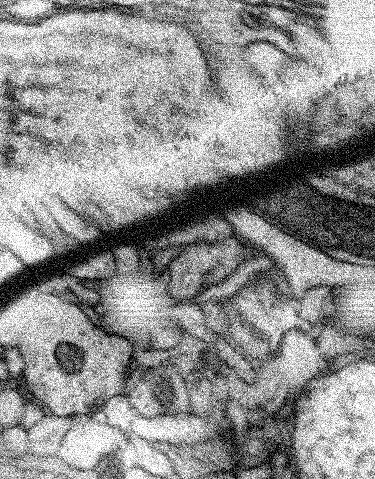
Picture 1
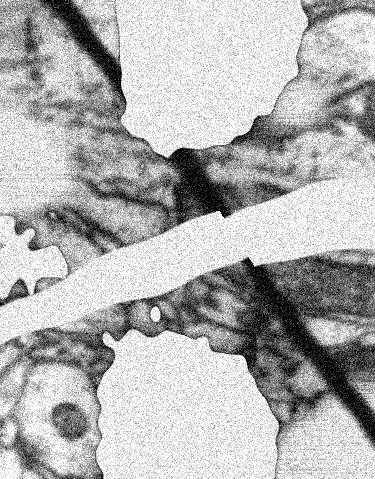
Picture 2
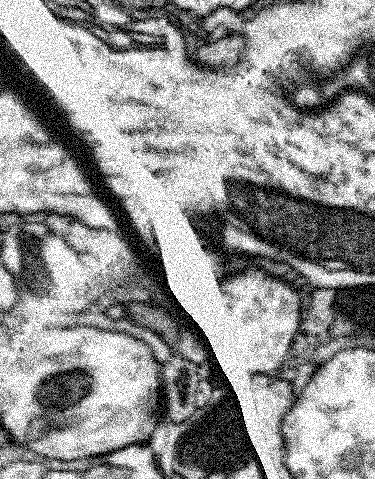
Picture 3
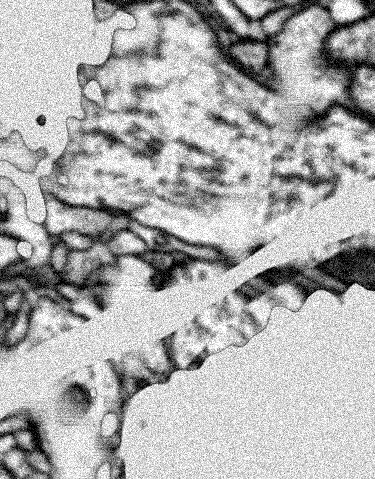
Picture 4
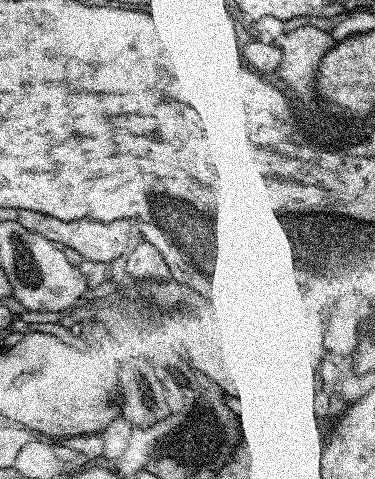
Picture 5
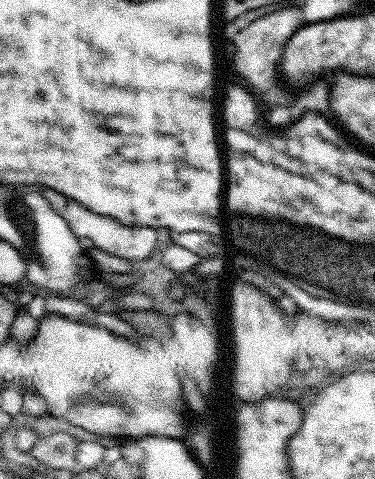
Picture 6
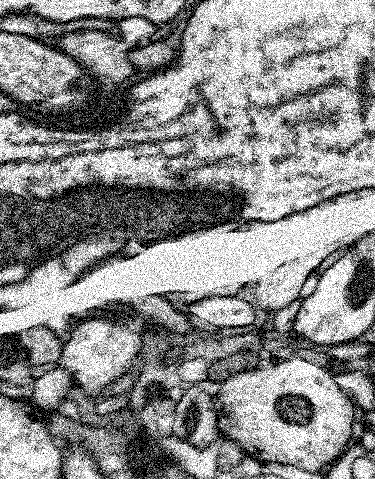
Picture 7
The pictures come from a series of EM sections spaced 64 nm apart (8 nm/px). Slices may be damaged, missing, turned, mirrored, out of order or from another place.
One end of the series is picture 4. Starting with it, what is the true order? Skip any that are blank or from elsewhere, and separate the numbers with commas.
4, 6, 3, 5, 7, 1, 2

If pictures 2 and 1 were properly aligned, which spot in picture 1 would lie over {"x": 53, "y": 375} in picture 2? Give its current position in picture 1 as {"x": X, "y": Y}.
{"x": 55, "y": 313}

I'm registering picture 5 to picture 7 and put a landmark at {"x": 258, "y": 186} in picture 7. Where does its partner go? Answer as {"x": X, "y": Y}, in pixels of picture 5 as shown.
{"x": 127, "y": 179}

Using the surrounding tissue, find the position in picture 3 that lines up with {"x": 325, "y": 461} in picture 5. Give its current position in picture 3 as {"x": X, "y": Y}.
{"x": 283, "y": 422}

